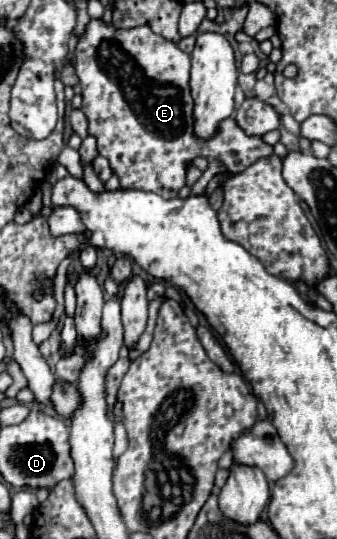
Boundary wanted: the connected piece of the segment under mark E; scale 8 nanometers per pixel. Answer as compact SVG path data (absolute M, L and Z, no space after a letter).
M101 18L97 20L89 20L83 36L79 38L79 44L75 48L75 70L77 70L77 76L79 76L79 82L81 82L81 88L83 88L83 112L89 120L89 132L97 138L97 150L101 156L105 156L109 162L111 162L111 168L113 172L119 176L121 180L121 186L123 188L135 188L135 190L149 190L149 192L155 192L163 198L173 198L177 196L177 192L185 186L185 170L187 170L187 164L195 158L195 156L205 156L205 158L221 158L221 162L227 166L227 172L229 174L239 174L243 172L245 168L249 168L253 162L257 162L259 158L265 158L273 152L273 148L269 144L265 144L259 136L247 136L233 118L227 118L223 120L219 132L215 134L215 138L207 140L207 142L201 142L195 138L193 134L193 98L189 94L189 68L191 68L191 56L187 52L183 52L181 48L177 48L177 44L165 40L163 36L157 36L155 32L151 32L151 28L147 26L139 26L139 28L115 28L115 26L107 26Z

